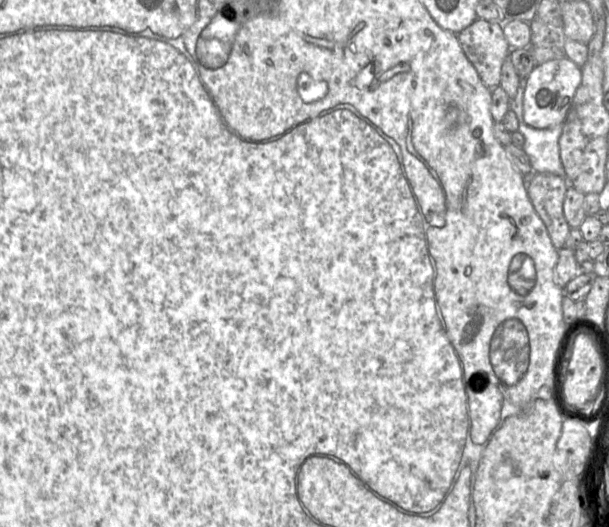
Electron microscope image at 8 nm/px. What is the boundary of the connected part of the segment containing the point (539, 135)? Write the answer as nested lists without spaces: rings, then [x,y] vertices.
[[[520,78],[517,93],[510,99],[510,110],[515,112],[519,122],[518,131],[525,138],[523,150],[529,157],[533,172],[552,173],[566,177],[559,150],[563,123],[544,129],[533,128],[525,123],[523,117],[525,79]]]

